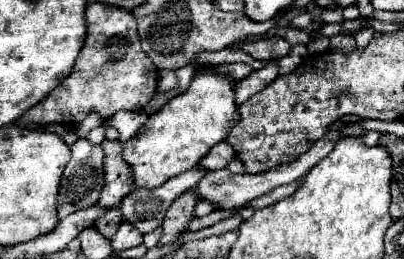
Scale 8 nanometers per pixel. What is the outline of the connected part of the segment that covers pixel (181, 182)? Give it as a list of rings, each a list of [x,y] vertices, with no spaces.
[[[194,166],[174,178],[170,178],[160,188],[134,188],[120,202],[122,220],[130,222],[138,232],[148,234],[154,228],[162,226],[162,218],[174,202],[174,198],[190,188],[194,188],[202,178],[202,166]]]

